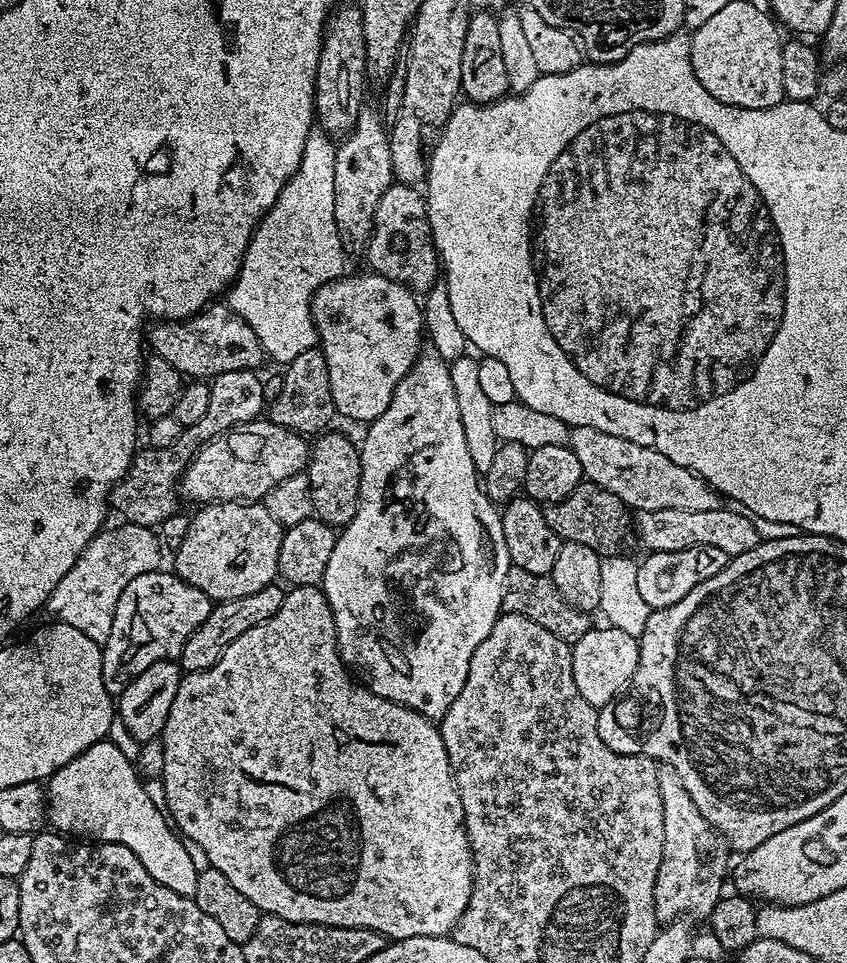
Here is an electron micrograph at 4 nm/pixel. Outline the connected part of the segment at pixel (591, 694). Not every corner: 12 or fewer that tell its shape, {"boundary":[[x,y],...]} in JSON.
{"boundary":[[589,627],[572,649],[578,694],[598,710],[634,678],[639,639]]}

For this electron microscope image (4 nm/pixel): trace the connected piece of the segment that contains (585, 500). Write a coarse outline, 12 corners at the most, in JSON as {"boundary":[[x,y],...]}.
{"boundary":[[582,482],[546,522],[564,542],[616,554],[630,536],[630,509]]}

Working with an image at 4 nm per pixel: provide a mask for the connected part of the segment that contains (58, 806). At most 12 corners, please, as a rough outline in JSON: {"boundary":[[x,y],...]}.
{"boundary":[[99,740],[48,777],[47,823],[134,850],[195,897],[200,868],[130,756]]}

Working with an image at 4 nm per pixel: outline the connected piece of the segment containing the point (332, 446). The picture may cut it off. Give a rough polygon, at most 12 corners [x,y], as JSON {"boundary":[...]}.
{"boundary":[[315,437],[306,475],[315,519],[340,530],[360,505],[360,448]]}

